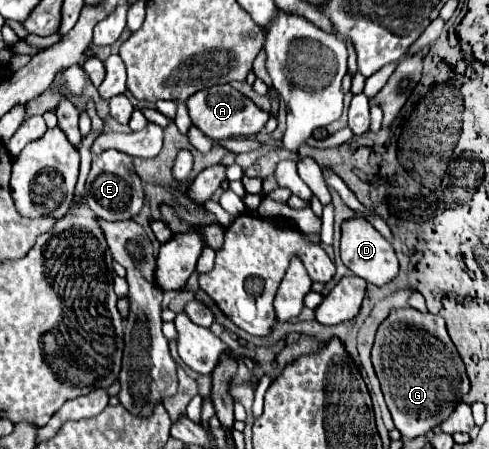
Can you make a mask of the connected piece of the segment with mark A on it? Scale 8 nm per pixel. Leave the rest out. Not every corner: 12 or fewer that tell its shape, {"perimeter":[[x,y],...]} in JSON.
{"perimeter":[[230,84],[186,106],[212,140],[254,136],[270,118]]}

